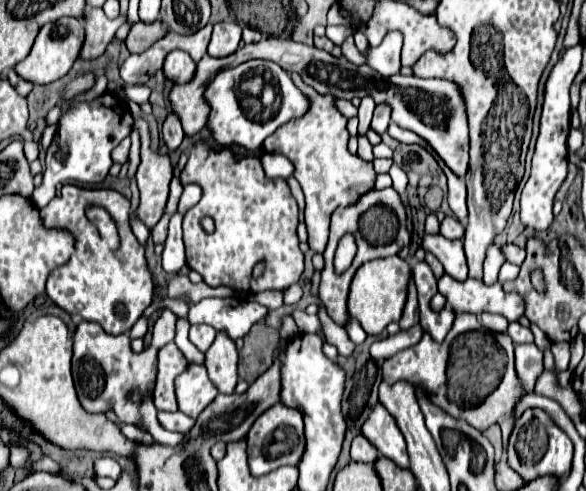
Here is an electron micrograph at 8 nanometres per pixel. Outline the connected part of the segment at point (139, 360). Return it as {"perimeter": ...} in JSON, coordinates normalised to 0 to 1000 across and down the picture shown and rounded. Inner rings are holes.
{"perimeter":[[[278,631],[278,640],[268,648],[268,660],[261,664],[258,709],[247,709],[237,721],[224,713],[220,680],[189,684],[162,656],[138,654],[131,660],[125,682],[123,760],[138,827],[148,839],[189,835],[200,843],[203,859],[247,872],[247,880],[254,880],[268,900],[305,904],[309,884],[285,880],[271,864],[268,833],[261,821],[268,766],[268,717],[271,717],[271,705],[295,692],[299,656],[302,656],[302,644],[292,631]]]}

